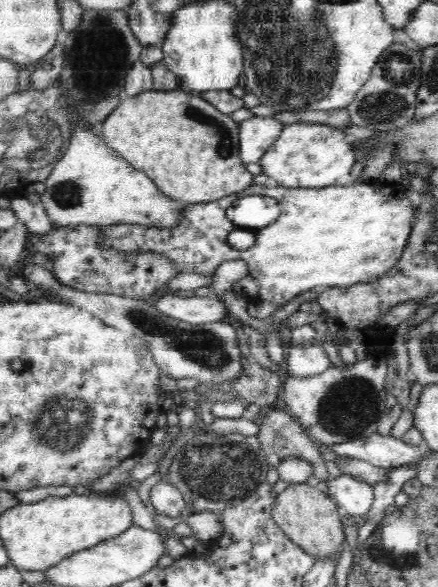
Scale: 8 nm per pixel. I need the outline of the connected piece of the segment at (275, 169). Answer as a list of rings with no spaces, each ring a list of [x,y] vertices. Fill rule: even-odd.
[[[291,122],[263,154],[259,165],[262,173],[286,187],[321,189],[335,184],[352,185],[351,167],[356,162],[354,141],[355,138],[321,122]]]

